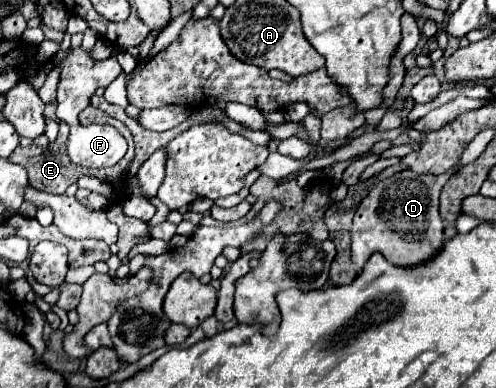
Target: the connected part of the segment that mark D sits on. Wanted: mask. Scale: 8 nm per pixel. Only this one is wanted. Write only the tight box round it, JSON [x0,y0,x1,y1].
[351,165,457,271]

